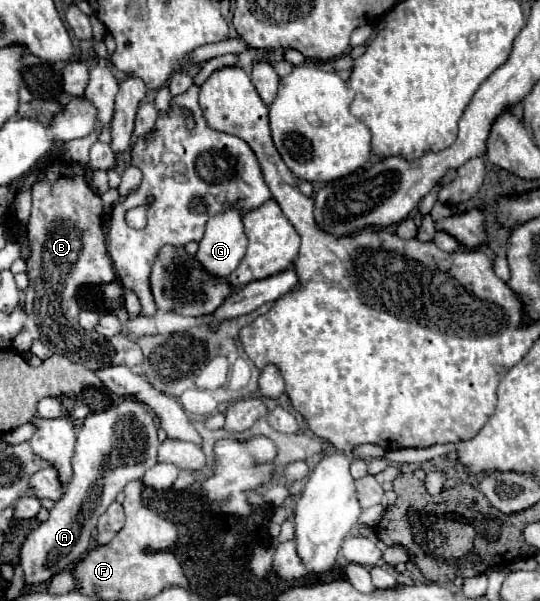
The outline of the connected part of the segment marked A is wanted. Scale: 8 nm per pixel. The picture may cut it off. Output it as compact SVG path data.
M127 397L101 413L87 415L75 443L71 485L51 509L49 519L35 527L21 547L21 567L27 585L43 583L55 573L73 567L75 561L89 551L91 531L99 515L115 501L117 493L123 491L127 483L139 479L157 463L157 447L159 439L153 415L147 405L135 397Z

